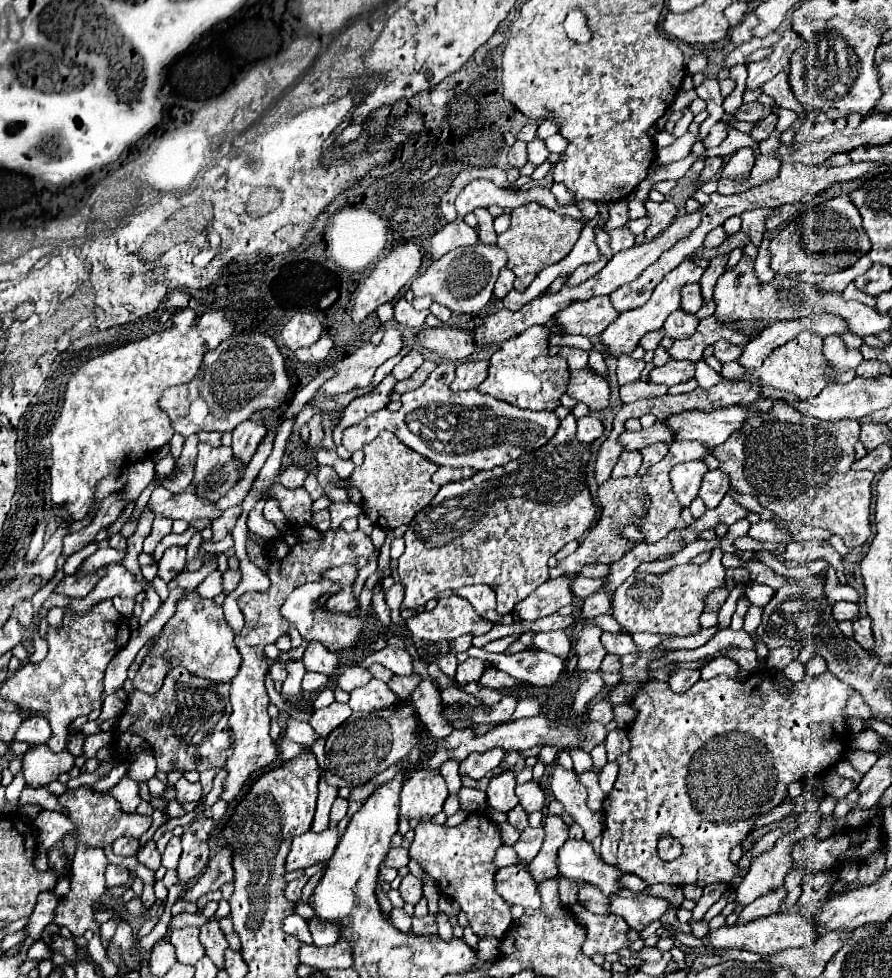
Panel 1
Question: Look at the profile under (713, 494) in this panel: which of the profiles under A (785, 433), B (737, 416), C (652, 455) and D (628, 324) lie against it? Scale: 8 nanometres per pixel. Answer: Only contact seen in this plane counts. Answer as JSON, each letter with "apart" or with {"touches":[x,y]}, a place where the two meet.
{"A":{"touches":[728,476]},"B":"apart","C":"apart","D":"apart"}

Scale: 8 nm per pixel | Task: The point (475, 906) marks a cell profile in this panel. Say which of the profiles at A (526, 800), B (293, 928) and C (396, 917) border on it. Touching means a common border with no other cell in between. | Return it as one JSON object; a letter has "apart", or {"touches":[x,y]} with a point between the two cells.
{"A":"apart","B":"apart","C":"apart"}

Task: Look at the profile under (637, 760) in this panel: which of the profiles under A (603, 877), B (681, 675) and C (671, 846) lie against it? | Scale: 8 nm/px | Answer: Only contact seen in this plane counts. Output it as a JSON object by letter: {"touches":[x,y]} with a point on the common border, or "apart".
{"A":{"touches":[611,864]},"B":{"touches":[683,691]},"C":{"touches":[672,837]}}

